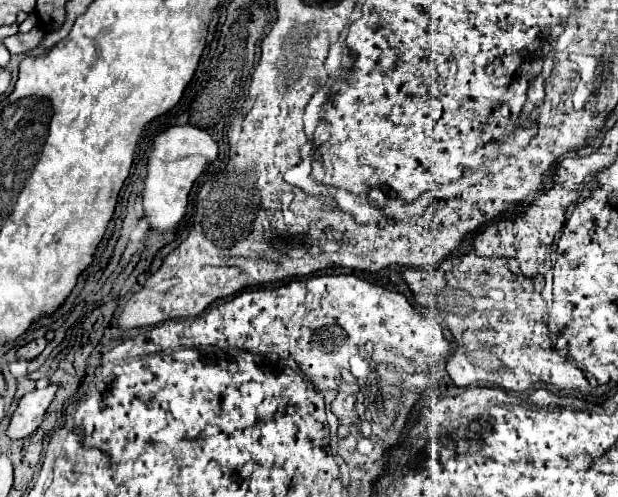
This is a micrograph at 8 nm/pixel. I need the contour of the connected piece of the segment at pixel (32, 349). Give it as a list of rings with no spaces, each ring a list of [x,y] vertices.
[[[39,338],[39,340],[35,340],[35,342],[29,342],[29,344],[25,344],[23,348],[17,350],[17,358],[35,360],[35,358],[43,352],[45,346],[47,346],[47,340],[45,340],[45,338]]]

